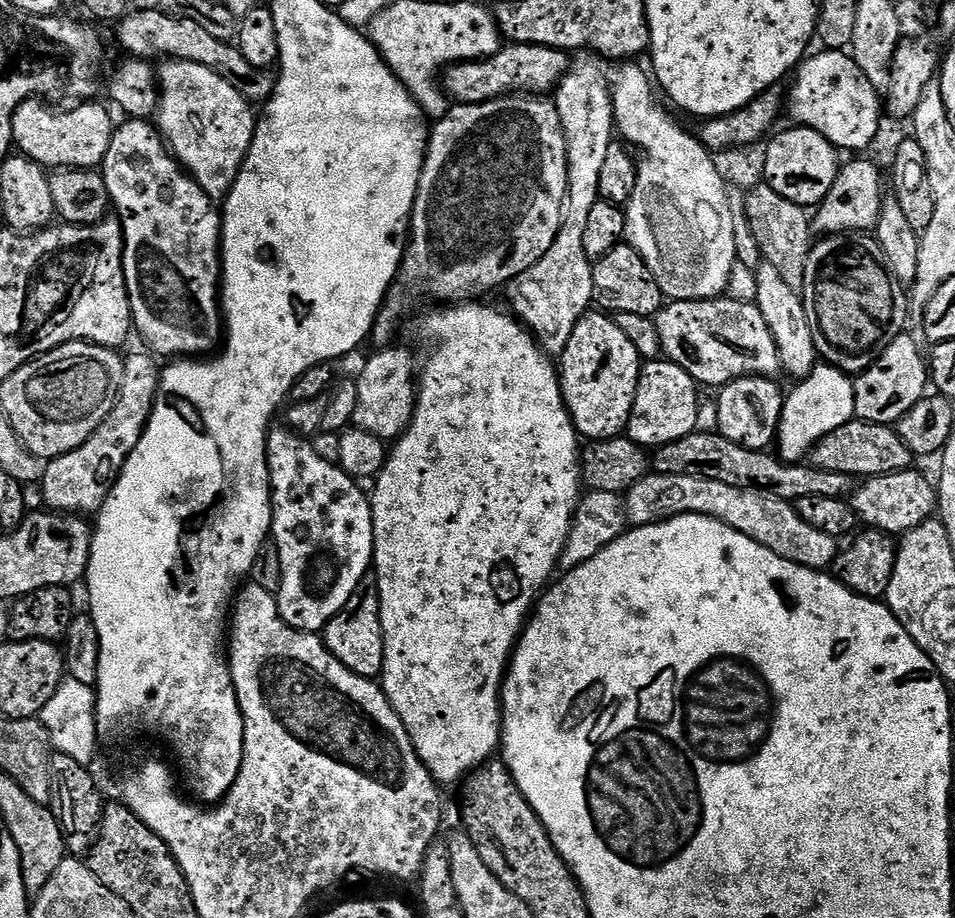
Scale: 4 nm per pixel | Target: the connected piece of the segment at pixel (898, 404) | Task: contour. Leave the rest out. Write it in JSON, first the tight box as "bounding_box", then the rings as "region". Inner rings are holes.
{"bounding_box":[854,334,929,425],"region":[[[901,334],[882,350],[882,354],[866,371],[854,380],[856,393],[856,416],[866,424],[895,425],[929,391],[928,364],[920,348],[908,337]]]}

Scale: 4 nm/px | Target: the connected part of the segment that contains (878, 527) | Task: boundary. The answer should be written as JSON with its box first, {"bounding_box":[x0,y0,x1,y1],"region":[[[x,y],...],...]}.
{"bounding_box":[850,470,934,538],"region":[[[917,470],[891,472],[881,476],[870,476],[853,496],[850,503],[861,525],[877,532],[886,532],[893,538],[899,538],[905,532],[922,526],[922,522],[934,516],[934,484]]]}

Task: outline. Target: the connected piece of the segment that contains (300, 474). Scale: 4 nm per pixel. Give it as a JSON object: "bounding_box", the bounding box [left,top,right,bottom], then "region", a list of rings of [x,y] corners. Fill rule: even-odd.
{"bounding_box":[268,462,374,633],"region":[[[313,462],[314,464],[276,464],[269,463],[268,480],[272,484],[272,530],[271,539],[276,542],[278,558],[282,558],[282,586],[276,591],[275,598],[278,602],[278,610],[282,618],[291,628],[297,628],[300,632],[323,633],[324,628],[350,602],[350,594],[358,590],[364,576],[369,575],[373,567],[372,555],[374,554],[374,522],[372,521],[372,502],[367,491],[363,492],[361,485],[353,477],[349,476],[339,463]]]}

